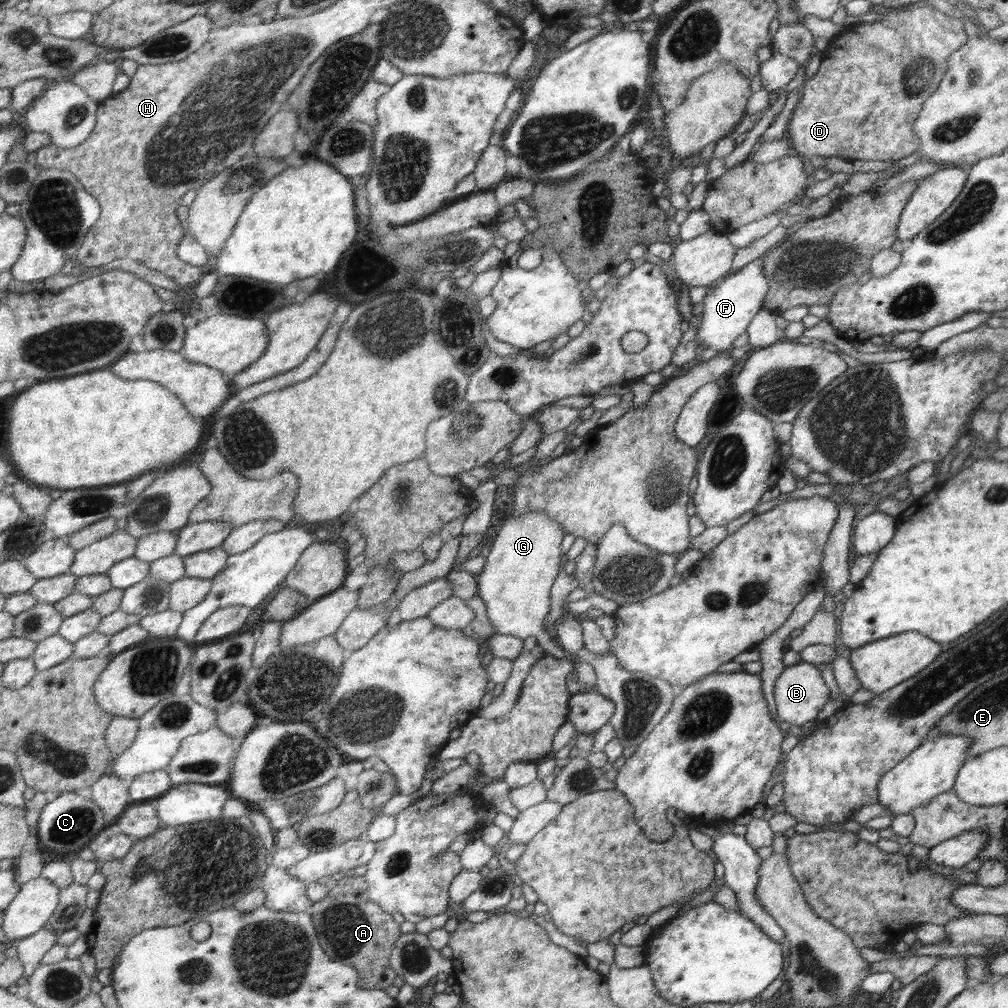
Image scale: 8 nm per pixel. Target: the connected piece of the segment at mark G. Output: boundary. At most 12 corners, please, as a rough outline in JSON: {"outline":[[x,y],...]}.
{"outline":[[510,515],[486,549],[477,594],[498,634],[535,636],[544,619],[564,528]]}

